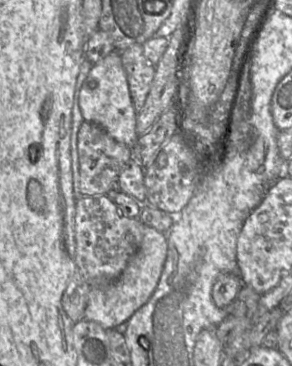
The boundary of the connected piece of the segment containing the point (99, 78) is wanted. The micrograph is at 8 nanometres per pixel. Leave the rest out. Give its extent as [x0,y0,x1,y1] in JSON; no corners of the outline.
[79,50,139,148]

